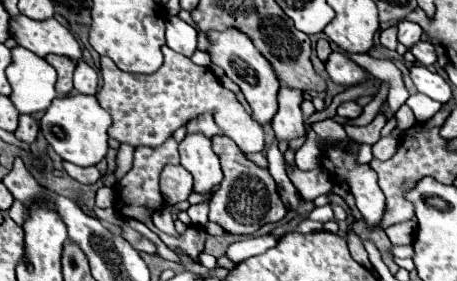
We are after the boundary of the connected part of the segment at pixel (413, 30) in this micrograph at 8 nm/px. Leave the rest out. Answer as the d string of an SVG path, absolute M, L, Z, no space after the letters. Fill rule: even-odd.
M409 20L399 22L397 28L399 28L399 42L405 44L407 48L411 48L415 42L419 42L419 38L423 34L423 28L417 22L409 22Z

